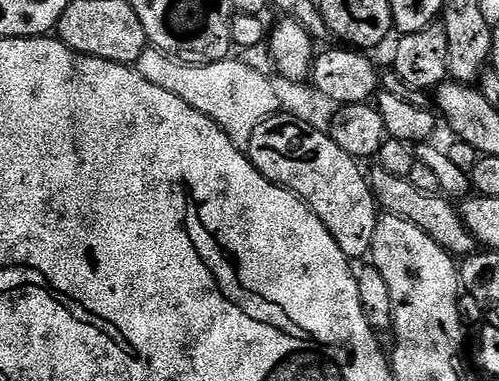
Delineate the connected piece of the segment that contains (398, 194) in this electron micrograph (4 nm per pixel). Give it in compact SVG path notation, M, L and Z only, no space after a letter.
M380 166L374 167L374 172L370 171L367 179L373 196L377 199L377 207L382 213L398 216L419 226L423 234L435 238L435 242L439 242L439 246L443 246L443 250L454 258L472 256L478 251L477 239L471 234L471 230L467 230L458 205L448 196L423 194L423 190L415 190L415 186L411 186L409 179L395 178L395 174L387 174L387 170Z

